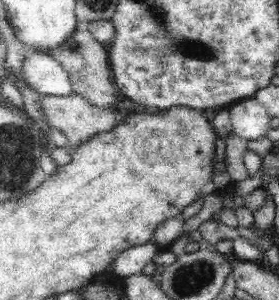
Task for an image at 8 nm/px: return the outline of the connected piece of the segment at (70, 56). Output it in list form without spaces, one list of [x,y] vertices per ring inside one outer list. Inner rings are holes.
[[[78,23],[73,35],[70,35],[69,39],[65,39],[65,42],[61,42],[56,48],[43,47],[43,50],[38,50],[38,47],[35,47],[31,49],[33,50],[47,53],[60,62],[68,72],[74,92],[88,99],[95,106],[111,106],[115,102],[116,92],[111,83],[112,68],[109,65],[107,50],[103,47],[103,43],[93,37],[86,25],[82,26]]]

